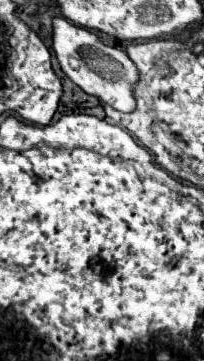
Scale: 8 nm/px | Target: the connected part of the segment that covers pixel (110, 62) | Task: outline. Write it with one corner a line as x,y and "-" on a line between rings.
59,16
53,20
53,50
57,54
61,70
87,94
99,98
101,104
111,104
115,110
135,110
133,84
137,84
139,74
135,64
119,46
109,46
97,36
97,32
81,28
69,22
67,18

